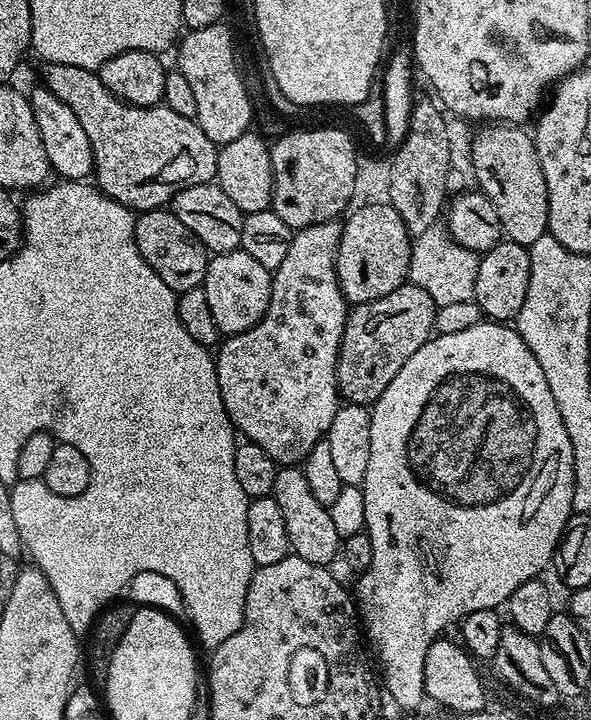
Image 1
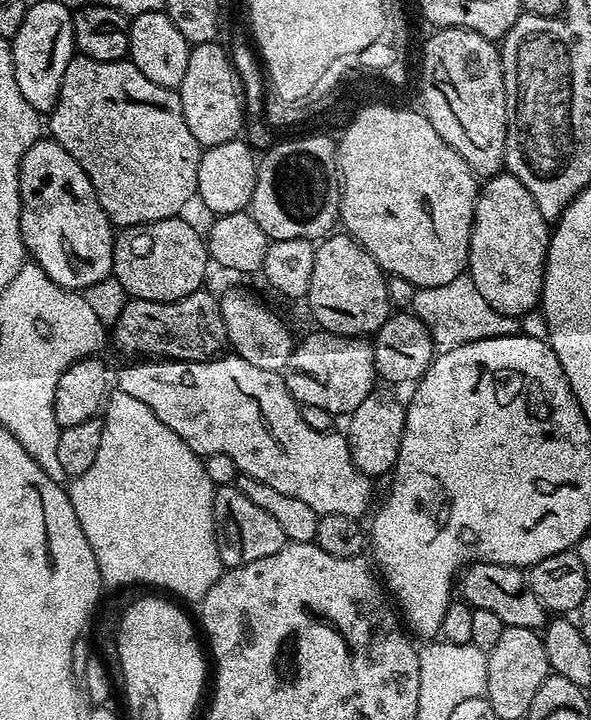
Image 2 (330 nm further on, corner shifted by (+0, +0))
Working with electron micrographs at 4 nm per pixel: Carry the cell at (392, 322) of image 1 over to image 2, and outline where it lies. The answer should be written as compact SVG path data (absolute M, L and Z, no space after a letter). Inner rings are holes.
M314 330L314 333L297 341L282 375L287 389L298 404L321 407L336 418L340 414L351 415L362 404L363 399L375 391L378 384L373 348L365 337L342 336L321 330Z

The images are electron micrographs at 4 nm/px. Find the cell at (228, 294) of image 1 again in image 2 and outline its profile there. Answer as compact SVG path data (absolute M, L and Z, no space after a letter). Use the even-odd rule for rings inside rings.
M228 292L219 297L219 302L231 351L246 358L246 362L253 366L259 366L261 370L283 373L294 347L294 337L292 338L291 330L284 325L283 318L248 292Z

